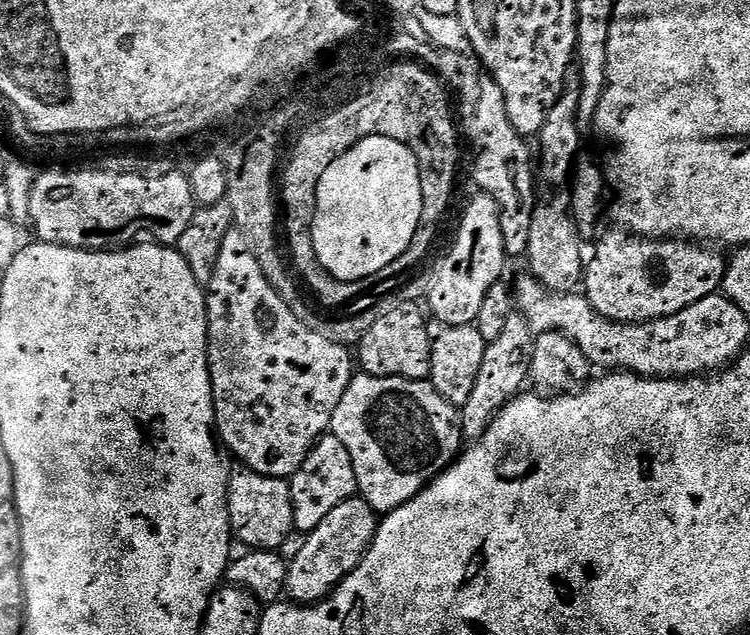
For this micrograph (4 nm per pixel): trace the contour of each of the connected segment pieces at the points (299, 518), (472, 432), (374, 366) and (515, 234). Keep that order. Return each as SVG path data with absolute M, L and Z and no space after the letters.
M325 434L316 441L316 447L308 453L302 466L290 477L294 502L295 531L310 533L342 502L353 499L358 489L354 478L354 462L350 462L350 450L338 442L338 438Z
M513 314L506 322L506 330L501 337L487 345L482 358L482 367L478 369L478 379L474 382L474 391L470 393L462 409L462 436L465 441L475 442L494 422L501 410L525 391L524 383L529 383L532 370L532 352L536 348L536 336L528 319Z
M401 306L382 314L358 345L358 364L369 376L397 376L407 380L428 380L430 377L430 350L432 339L428 333L429 321L416 306Z
M484 78L481 82L481 94L475 99L476 109L472 112L472 125L468 128L468 136L472 139L472 148L476 151L476 188L486 193L500 208L500 225L502 226L502 238L504 250L509 257L523 257L528 251L530 242L530 226L532 211L538 203L538 195L532 189L532 180L528 177L528 171L534 168L534 152L528 149L529 141L514 130L510 122L510 114L507 113L506 102L502 98L502 90L498 90L498 82L491 78Z

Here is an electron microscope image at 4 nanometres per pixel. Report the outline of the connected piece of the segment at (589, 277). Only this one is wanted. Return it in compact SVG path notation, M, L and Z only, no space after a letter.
M616 230L605 238L604 244L596 248L596 257L587 261L583 273L582 292L588 297L590 306L598 310L613 324L646 324L649 320L661 320L702 298L713 295L723 285L726 271L725 257L711 252L711 247L700 242L689 242L684 238L645 238Z

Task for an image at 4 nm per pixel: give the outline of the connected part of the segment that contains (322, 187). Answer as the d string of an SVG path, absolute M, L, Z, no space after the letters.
M363 136L349 152L330 162L330 170L318 182L316 225L312 231L316 257L333 280L364 280L407 253L421 218L420 163L411 148L394 138Z

